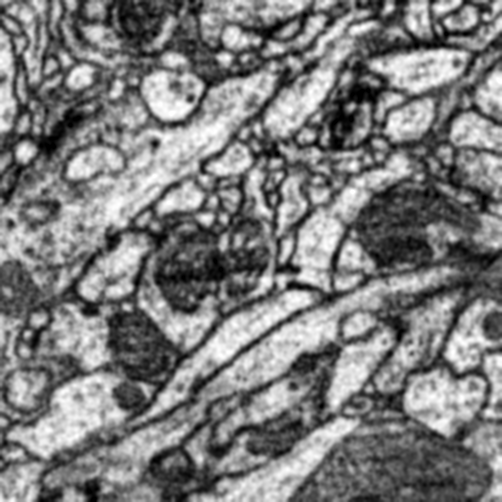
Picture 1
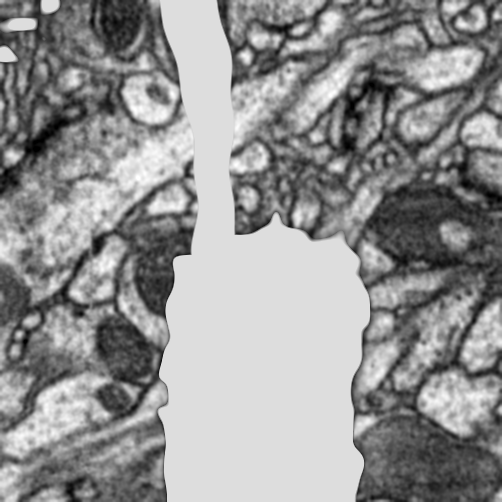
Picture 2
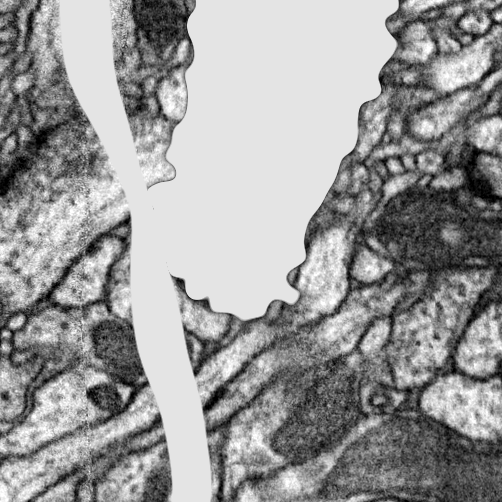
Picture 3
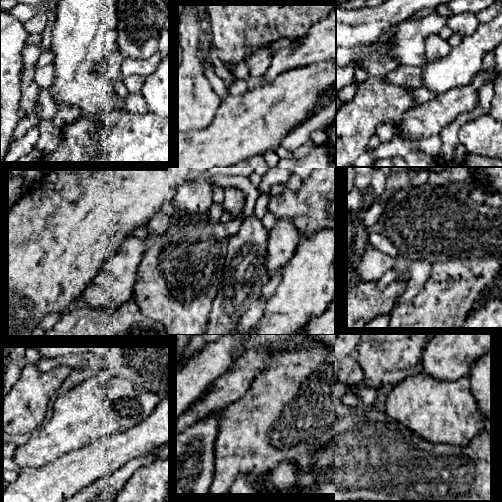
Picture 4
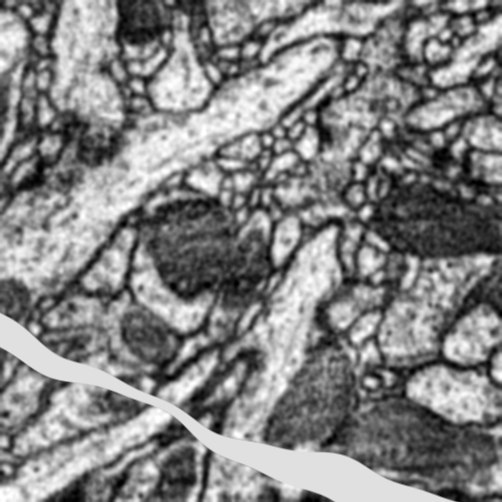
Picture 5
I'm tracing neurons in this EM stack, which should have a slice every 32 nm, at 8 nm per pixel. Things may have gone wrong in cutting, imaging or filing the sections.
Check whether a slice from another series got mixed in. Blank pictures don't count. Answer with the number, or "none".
none

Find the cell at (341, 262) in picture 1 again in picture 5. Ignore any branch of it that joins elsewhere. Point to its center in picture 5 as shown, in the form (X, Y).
(368, 260)

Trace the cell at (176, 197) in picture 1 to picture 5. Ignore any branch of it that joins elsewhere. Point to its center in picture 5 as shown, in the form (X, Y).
(207, 179)

